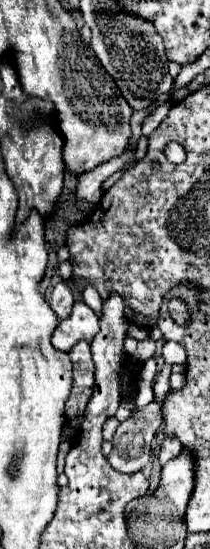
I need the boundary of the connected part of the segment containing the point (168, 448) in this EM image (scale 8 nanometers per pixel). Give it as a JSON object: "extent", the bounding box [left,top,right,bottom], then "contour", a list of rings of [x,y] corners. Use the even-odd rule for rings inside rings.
{"extent":[158,438,182,466],"contour":[[[166,438],[166,440],[162,442],[160,452],[158,452],[158,460],[160,460],[160,464],[164,466],[166,462],[174,460],[180,452],[182,452],[182,444],[180,444],[176,438]]]}

